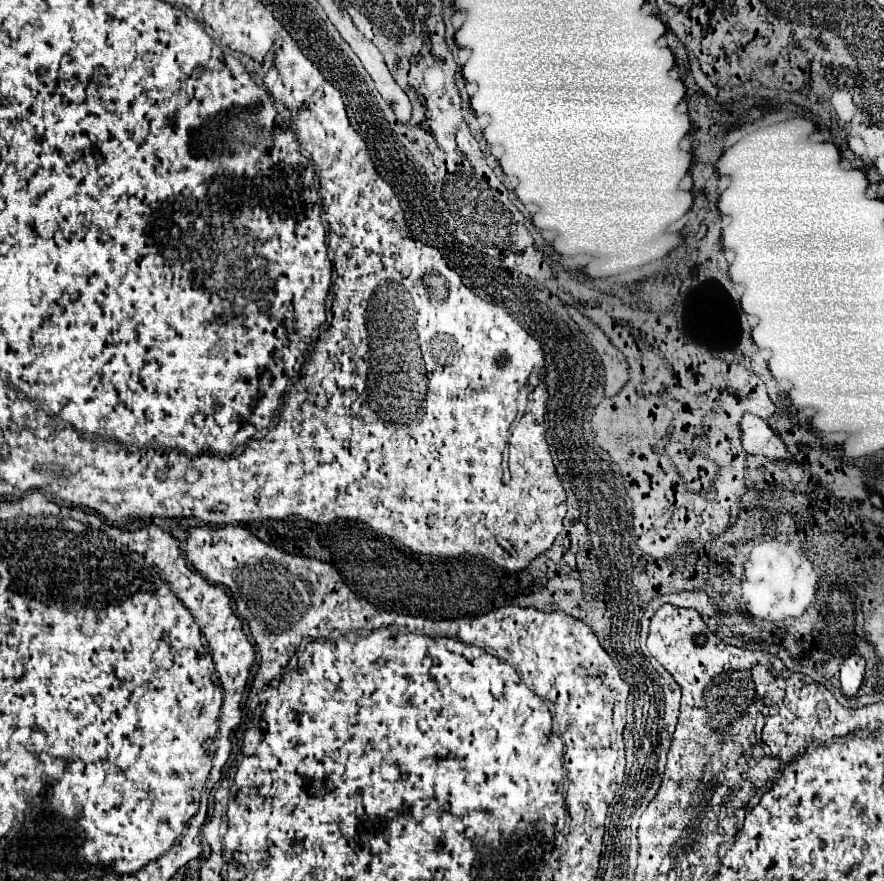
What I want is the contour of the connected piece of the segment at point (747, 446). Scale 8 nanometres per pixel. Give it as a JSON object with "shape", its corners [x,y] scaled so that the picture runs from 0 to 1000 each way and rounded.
{"shape":[[[842,470],[837,477],[837,488],[839,488],[839,504],[842,513],[851,518],[864,518],[873,524],[878,522],[891,522],[896,524],[896,518],[889,511],[889,504],[880,497],[878,490],[857,472]]]}

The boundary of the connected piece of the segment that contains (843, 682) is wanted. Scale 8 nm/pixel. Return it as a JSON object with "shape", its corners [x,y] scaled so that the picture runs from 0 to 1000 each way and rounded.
{"shape":[[[973,745],[955,747],[950,756],[950,779],[959,792],[968,792],[977,770],[977,749]]]}

